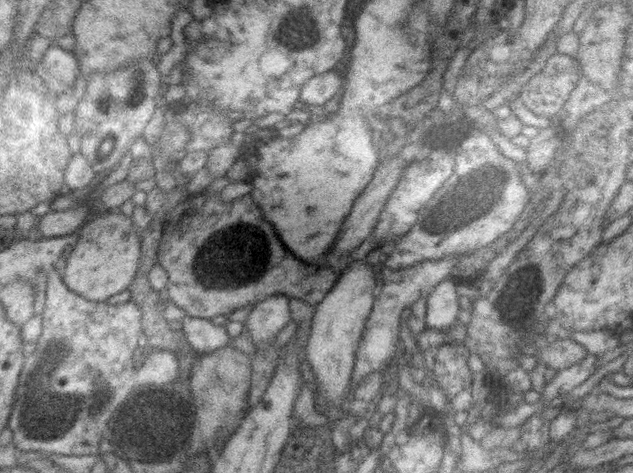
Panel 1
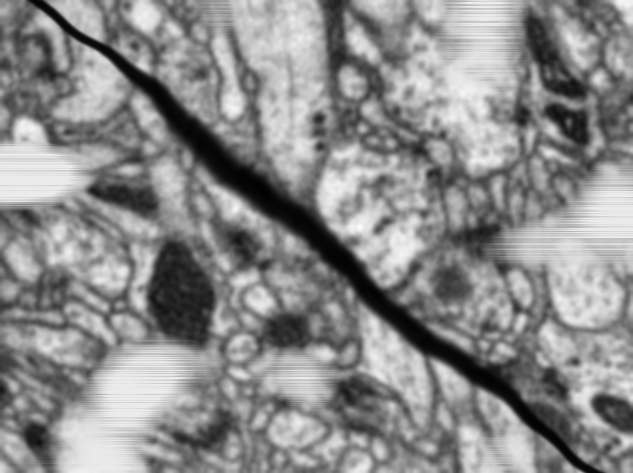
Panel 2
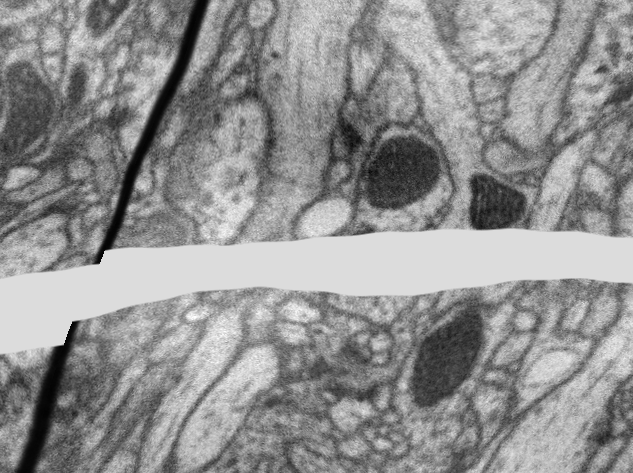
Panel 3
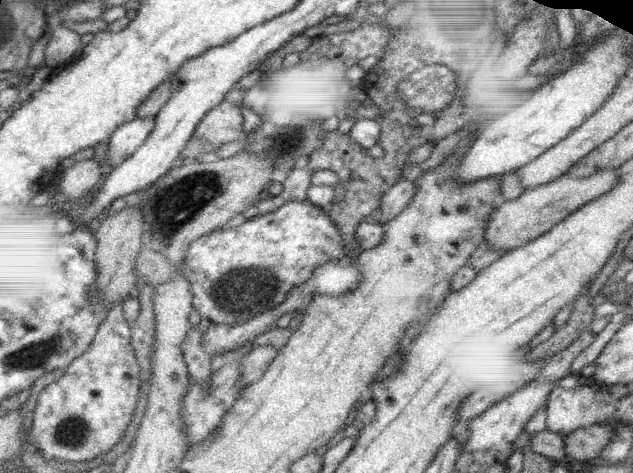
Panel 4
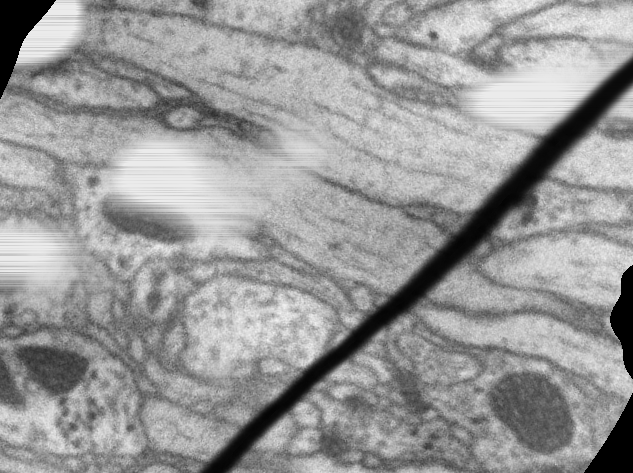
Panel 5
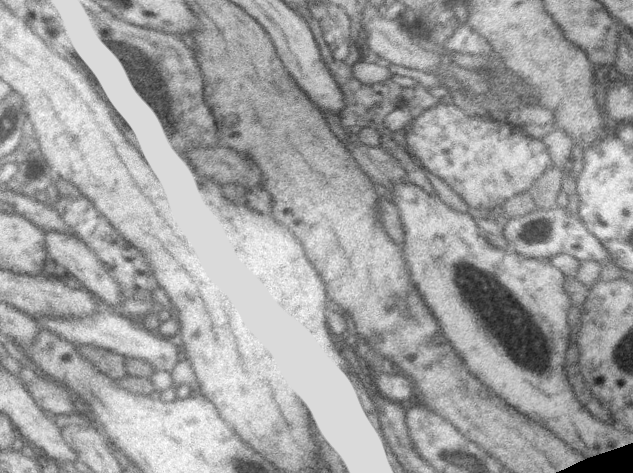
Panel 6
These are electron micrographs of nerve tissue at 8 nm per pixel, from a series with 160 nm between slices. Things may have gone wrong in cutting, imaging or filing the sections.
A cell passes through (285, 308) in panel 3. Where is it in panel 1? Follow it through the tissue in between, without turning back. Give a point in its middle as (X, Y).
(215, 256)

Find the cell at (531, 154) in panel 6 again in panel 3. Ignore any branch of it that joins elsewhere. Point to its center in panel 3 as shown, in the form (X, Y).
(407, 183)

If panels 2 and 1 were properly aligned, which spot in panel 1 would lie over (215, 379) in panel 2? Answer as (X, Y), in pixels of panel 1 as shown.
(482, 405)

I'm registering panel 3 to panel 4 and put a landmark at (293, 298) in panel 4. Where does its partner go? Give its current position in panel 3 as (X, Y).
(358, 183)

